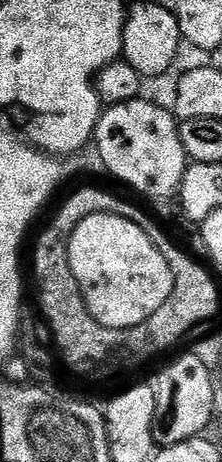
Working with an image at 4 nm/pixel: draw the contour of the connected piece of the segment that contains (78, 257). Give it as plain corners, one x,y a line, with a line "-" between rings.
89,214
84,220
80,220
76,232
70,234
70,242
66,246
66,260
72,268
72,276
76,280
78,291
82,293
86,311
95,318
99,326
103,326
109,330
131,330
134,326
139,326
150,321
151,316
164,305
164,300
168,300
168,296
172,296
174,273
168,264
168,260
164,260
160,248
156,248
156,244
146,235
144,228
140,228
135,222
128,220
124,214

